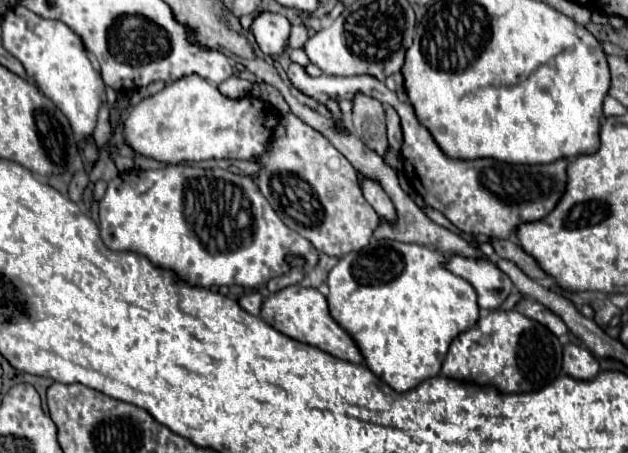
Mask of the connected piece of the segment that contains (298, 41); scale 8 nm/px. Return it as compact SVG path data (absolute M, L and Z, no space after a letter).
M294 23L292 25L292 31L290 31L290 39L288 39L288 47L290 49L296 49L296 45L304 45L304 39L308 37L308 31L306 31L306 25L304 23Z

